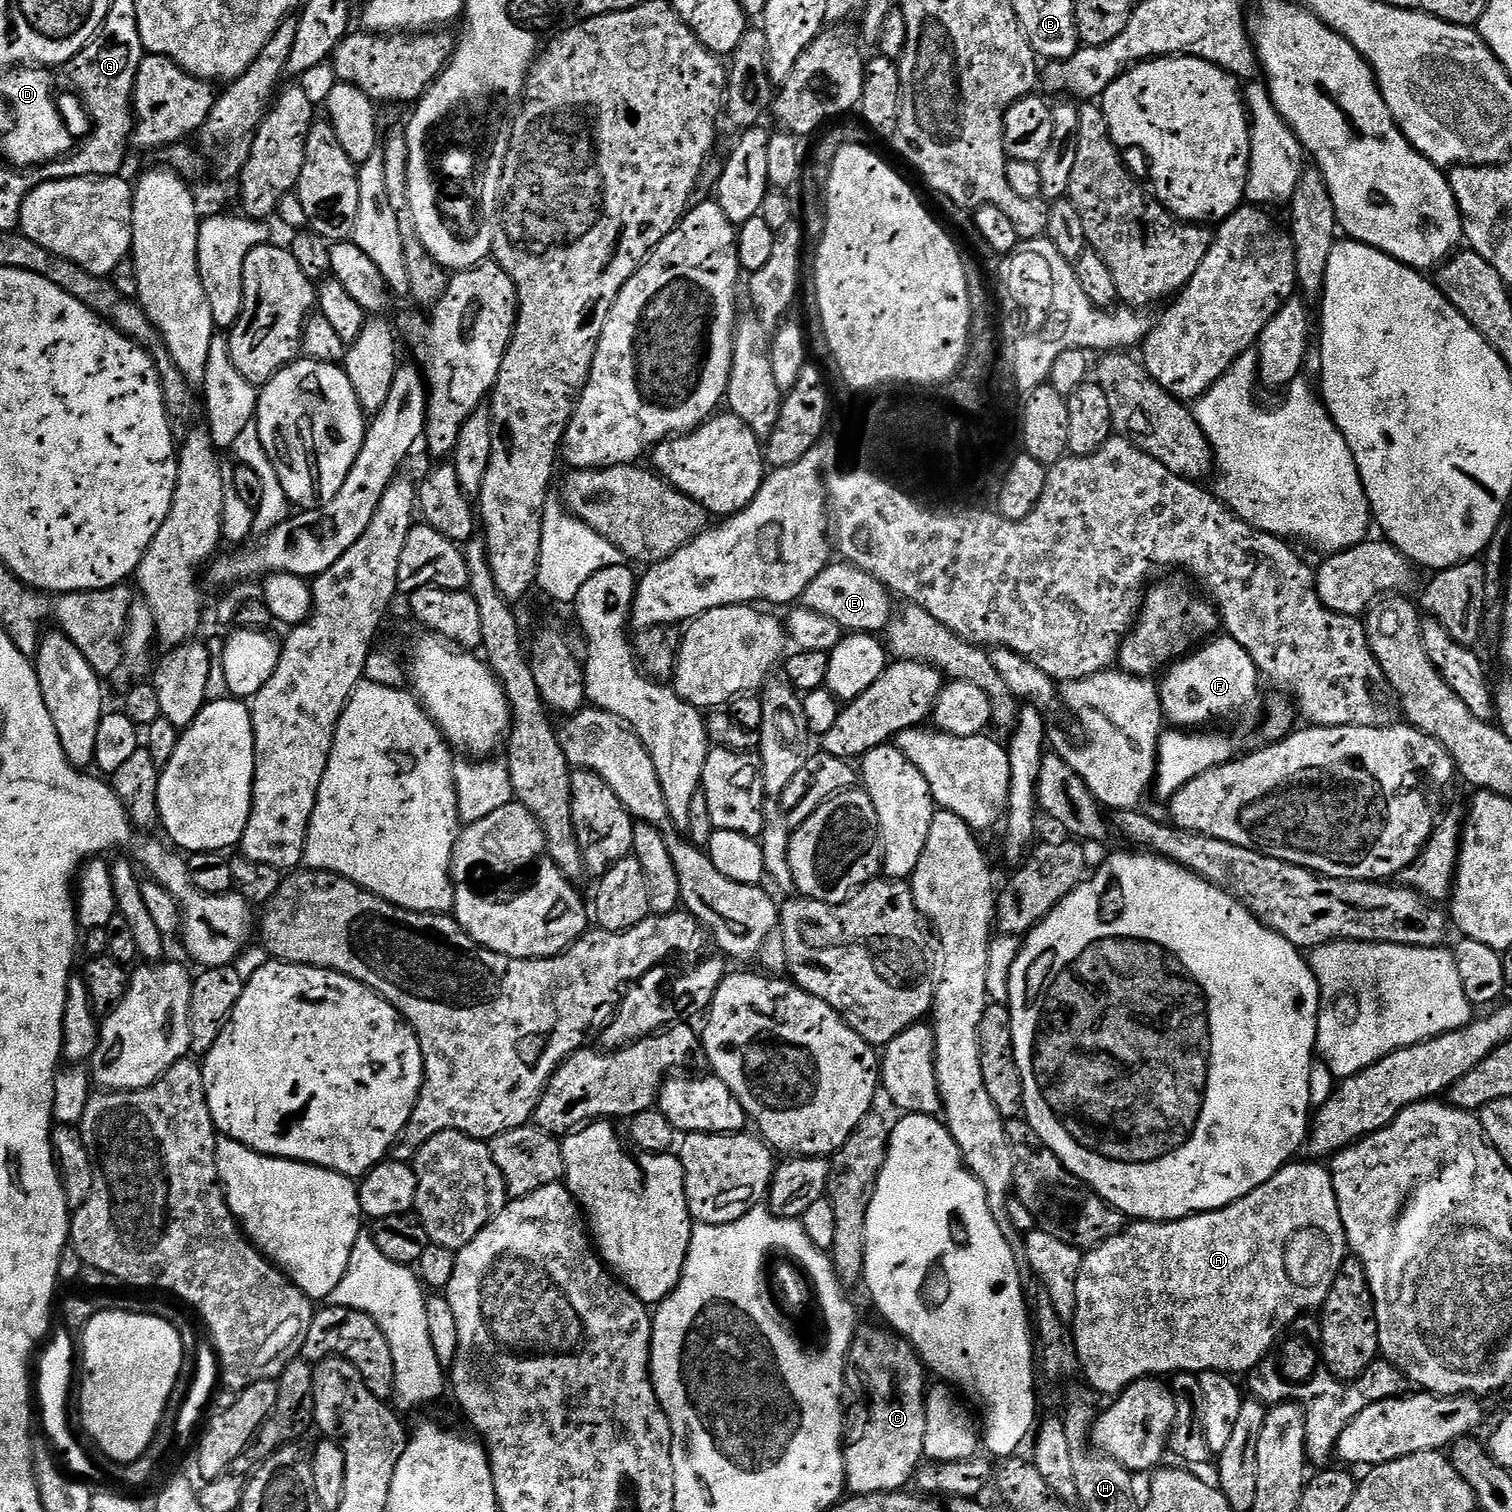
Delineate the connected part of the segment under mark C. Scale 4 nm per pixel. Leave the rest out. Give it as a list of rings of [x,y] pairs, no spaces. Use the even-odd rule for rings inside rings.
[[[877,1324],[857,1327],[850,1353],[851,1367],[860,1371],[868,1391],[868,1413],[847,1429],[843,1445],[844,1482],[847,1491],[857,1496],[907,1489],[925,1459],[926,1365],[903,1336]]]

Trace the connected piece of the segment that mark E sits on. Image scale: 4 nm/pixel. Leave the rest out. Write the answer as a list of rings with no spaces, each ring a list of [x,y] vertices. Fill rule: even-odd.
[[[847,562],[839,563],[827,564],[818,574],[818,578],[814,578],[810,586],[806,586],[802,597],[803,607],[830,618],[848,634],[883,633],[894,615],[894,596],[889,585],[874,578],[865,568],[858,568]]]

